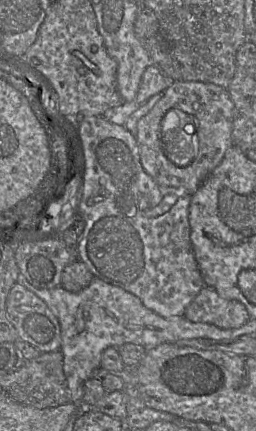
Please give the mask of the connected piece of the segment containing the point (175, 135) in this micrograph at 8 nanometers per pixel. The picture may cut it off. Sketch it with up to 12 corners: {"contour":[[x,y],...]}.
{"contour":[[170,82],[137,123],[143,170],[194,194],[233,145],[225,88]]}

